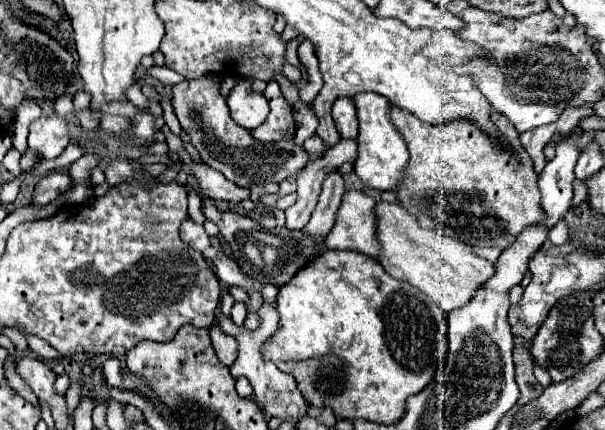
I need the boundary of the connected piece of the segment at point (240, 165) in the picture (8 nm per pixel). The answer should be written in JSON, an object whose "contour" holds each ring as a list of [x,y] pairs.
{"contour":[[[276,75],[275,80],[282,87],[284,97],[290,101],[296,119],[296,135],[290,141],[278,143],[260,143],[250,137],[250,131],[236,125],[228,113],[226,99],[220,95],[220,85],[210,77],[200,77],[198,81],[184,81],[174,85],[174,113],[182,125],[182,129],[190,135],[194,147],[198,149],[202,161],[212,169],[220,171],[228,181],[240,187],[256,187],[268,183],[282,183],[284,179],[296,175],[308,163],[308,153],[304,151],[302,143],[316,133],[318,119],[314,117],[310,105],[304,105],[298,97],[298,89],[290,85],[290,81],[282,75]]]}

